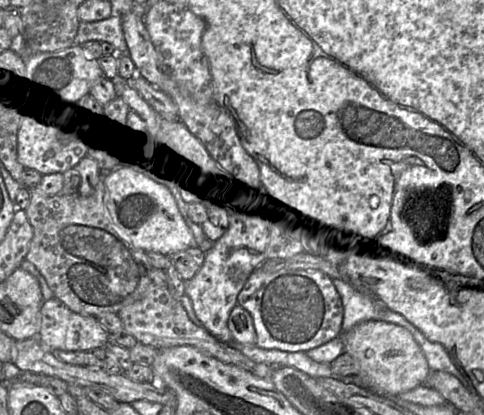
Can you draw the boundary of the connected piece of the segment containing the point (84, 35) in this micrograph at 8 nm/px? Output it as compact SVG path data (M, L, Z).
M111 16L108 19L92 23L80 22L75 45L82 46L93 41L110 43L117 54L129 55L121 17Z

